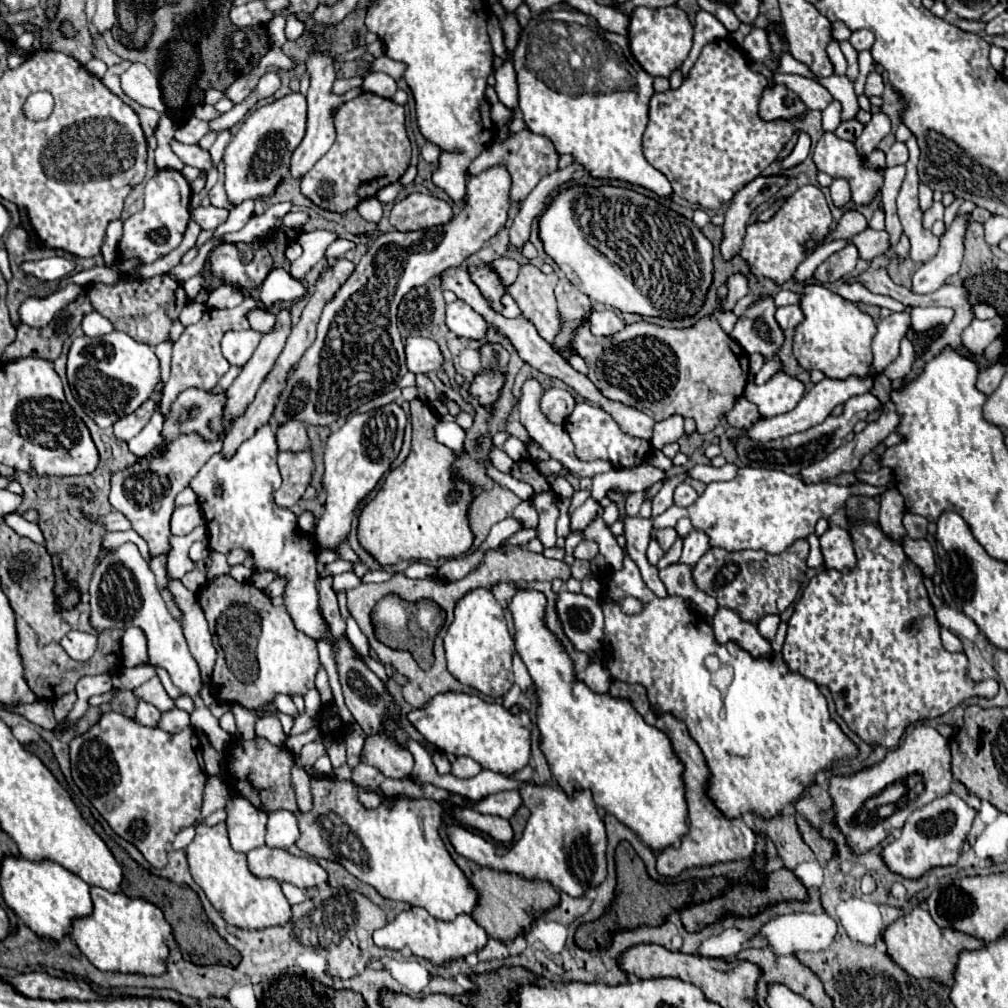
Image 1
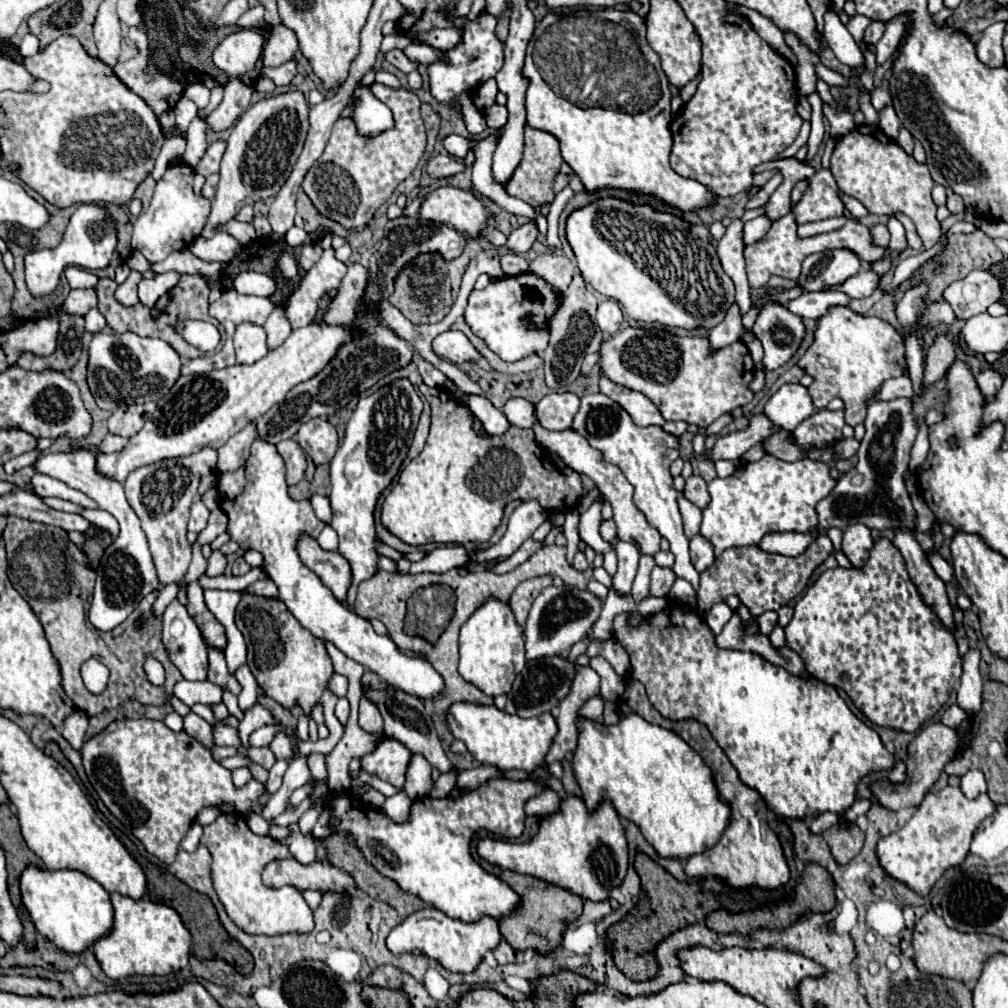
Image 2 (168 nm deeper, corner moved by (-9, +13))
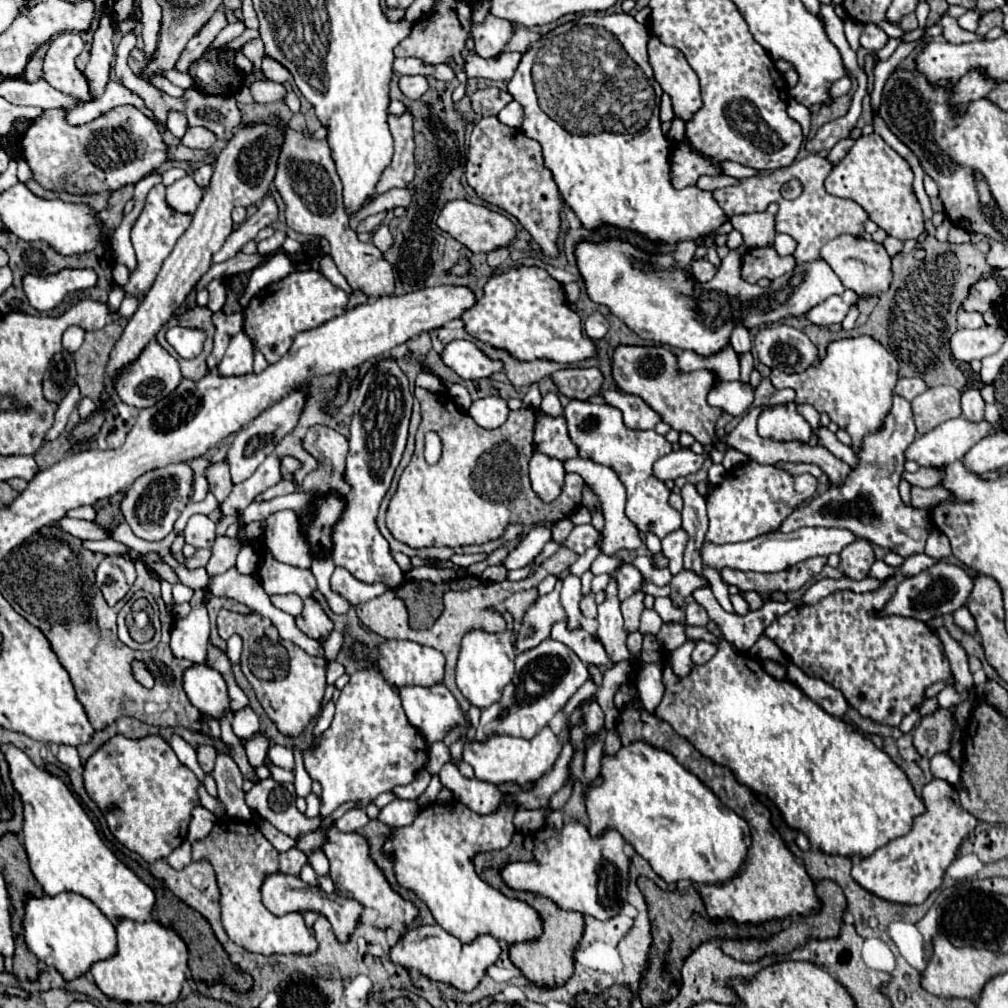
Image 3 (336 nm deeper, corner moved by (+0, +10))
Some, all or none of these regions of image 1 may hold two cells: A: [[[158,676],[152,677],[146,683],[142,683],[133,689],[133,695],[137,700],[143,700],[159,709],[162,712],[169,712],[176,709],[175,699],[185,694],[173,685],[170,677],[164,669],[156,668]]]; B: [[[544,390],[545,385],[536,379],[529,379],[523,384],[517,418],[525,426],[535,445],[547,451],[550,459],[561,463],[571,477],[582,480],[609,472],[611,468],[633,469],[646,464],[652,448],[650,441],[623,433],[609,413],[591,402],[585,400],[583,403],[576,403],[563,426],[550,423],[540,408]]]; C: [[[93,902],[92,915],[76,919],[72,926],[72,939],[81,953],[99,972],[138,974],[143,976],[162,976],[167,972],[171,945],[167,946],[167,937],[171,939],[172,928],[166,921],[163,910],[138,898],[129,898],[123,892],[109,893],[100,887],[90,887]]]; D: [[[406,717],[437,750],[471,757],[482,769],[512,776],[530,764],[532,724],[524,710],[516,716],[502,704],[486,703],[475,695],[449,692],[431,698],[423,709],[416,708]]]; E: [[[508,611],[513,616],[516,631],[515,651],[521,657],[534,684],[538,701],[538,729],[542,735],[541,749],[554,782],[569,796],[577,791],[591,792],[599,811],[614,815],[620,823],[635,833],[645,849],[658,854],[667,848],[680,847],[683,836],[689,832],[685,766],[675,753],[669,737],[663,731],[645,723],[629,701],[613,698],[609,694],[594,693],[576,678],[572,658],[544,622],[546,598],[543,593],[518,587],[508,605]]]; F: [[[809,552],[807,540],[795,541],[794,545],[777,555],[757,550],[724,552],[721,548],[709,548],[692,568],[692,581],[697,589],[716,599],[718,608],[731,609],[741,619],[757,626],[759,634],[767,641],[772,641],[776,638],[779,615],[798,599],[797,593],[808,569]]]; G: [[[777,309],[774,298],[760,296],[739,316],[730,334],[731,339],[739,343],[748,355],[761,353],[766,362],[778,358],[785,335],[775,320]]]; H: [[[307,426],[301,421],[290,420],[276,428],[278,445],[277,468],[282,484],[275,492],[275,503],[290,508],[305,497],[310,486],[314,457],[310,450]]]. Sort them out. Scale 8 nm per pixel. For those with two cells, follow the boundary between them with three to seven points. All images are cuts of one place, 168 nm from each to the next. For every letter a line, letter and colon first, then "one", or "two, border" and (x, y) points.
A: two, border (158, 676), (164, 690), (174, 700)
B: two, border (562, 426), (574, 446), (574, 453), (579, 458), (587, 461), (603, 459), (612, 467)
C: one
D: one
E: one
F: two, border (778, 616), (776, 614), (767, 614), (755, 625)
G: one
H: two, border (309, 450), (299, 452), (279, 451)

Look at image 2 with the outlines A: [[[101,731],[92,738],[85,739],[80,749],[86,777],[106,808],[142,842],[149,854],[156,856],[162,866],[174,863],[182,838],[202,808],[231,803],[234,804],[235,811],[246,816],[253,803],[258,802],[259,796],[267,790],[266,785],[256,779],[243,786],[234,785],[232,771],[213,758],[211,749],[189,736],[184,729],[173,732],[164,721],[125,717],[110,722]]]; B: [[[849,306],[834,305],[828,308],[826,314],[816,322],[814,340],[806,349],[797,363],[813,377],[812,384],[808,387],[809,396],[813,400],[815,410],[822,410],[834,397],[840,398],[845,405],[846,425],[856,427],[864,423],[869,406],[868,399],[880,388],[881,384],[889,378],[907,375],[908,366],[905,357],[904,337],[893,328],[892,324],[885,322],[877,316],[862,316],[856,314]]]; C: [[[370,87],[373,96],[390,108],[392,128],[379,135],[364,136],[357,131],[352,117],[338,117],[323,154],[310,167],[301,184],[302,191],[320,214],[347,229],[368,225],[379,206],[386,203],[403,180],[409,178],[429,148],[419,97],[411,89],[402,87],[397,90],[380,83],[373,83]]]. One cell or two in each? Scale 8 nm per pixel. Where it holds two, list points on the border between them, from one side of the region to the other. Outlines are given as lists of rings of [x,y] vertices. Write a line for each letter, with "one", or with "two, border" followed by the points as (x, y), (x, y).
A: one
B: one
C: one

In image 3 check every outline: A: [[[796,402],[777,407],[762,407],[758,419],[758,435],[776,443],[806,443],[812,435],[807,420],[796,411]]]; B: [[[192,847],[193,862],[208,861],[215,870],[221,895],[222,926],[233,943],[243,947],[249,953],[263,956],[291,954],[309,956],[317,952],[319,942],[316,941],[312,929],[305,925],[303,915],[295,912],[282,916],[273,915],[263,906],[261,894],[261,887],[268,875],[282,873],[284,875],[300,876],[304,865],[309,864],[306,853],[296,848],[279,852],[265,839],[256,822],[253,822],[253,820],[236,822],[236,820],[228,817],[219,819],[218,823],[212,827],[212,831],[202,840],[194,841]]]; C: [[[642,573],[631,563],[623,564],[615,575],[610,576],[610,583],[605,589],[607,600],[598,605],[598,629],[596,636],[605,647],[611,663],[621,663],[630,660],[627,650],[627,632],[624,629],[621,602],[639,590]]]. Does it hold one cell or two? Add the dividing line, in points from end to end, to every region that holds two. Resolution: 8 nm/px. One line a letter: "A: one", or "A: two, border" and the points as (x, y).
A: one
B: one
C: two, border (615, 575), (617, 597), (621, 600)

